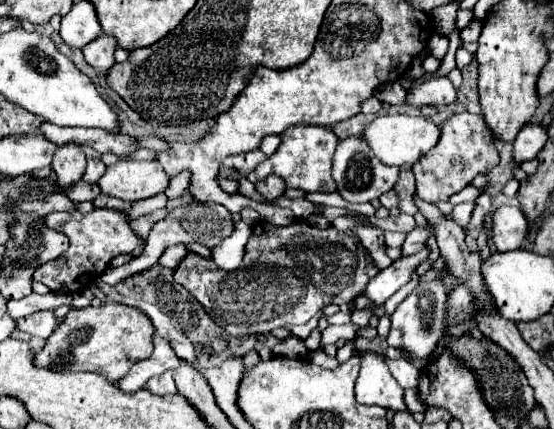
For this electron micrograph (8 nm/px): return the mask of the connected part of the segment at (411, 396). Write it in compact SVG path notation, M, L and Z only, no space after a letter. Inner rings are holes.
M407 388L404 390L404 402L406 403L407 410L411 413L425 412L426 407L419 398L417 388Z

